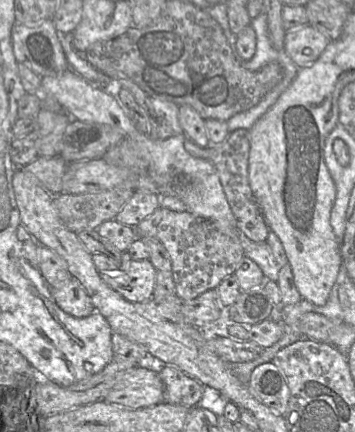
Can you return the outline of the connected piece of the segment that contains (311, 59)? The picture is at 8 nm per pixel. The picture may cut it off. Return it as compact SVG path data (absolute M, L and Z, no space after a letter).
M306 24L286 32L284 51L300 69L314 63L329 42L324 33Z

